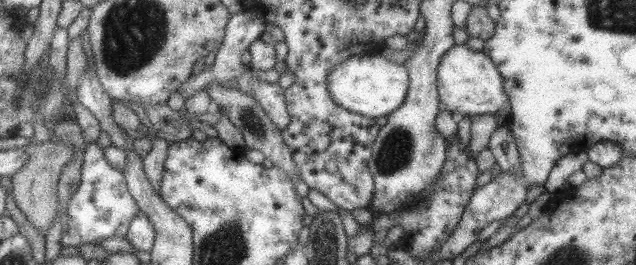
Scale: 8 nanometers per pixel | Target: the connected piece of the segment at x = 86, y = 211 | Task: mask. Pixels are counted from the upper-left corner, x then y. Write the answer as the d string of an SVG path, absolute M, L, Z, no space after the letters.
M95 142L87 143L84 150L83 161L81 162L80 182L75 193L71 195L67 202L66 214L67 221L64 225L65 231L61 234L59 243L61 246L78 248L83 244L98 244L99 240L108 237L123 238L127 234L131 220L138 214L138 207L135 200L128 192L124 175L118 169L111 167L103 155L103 148Z

